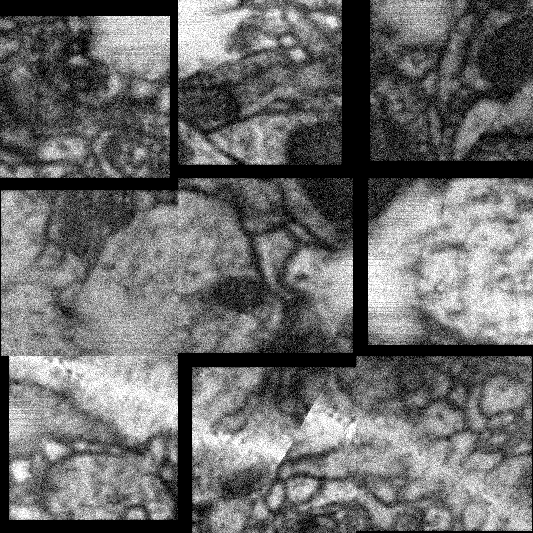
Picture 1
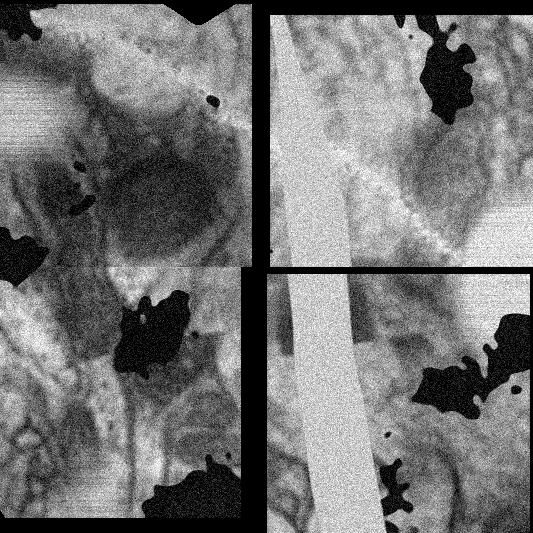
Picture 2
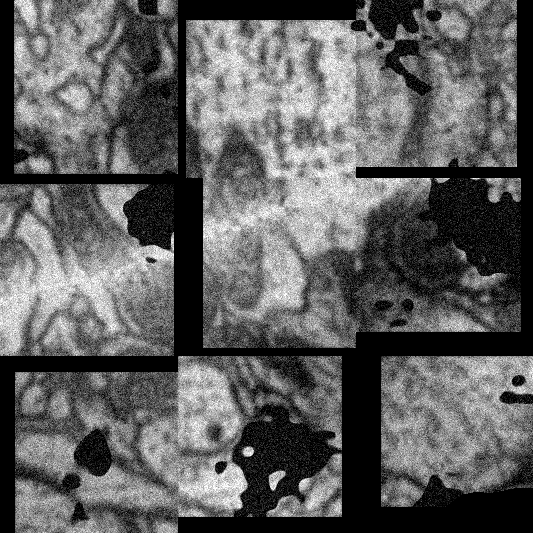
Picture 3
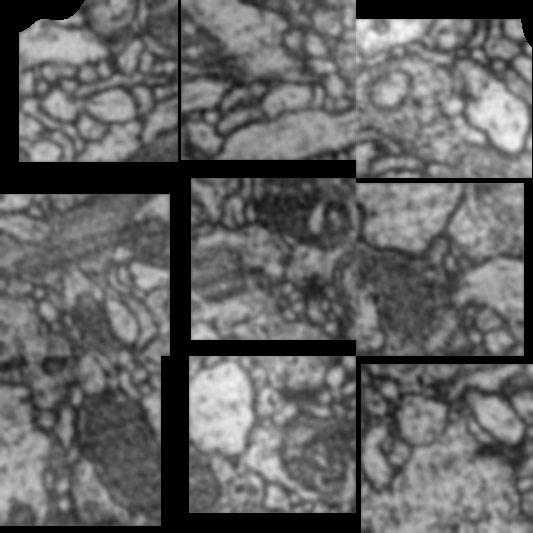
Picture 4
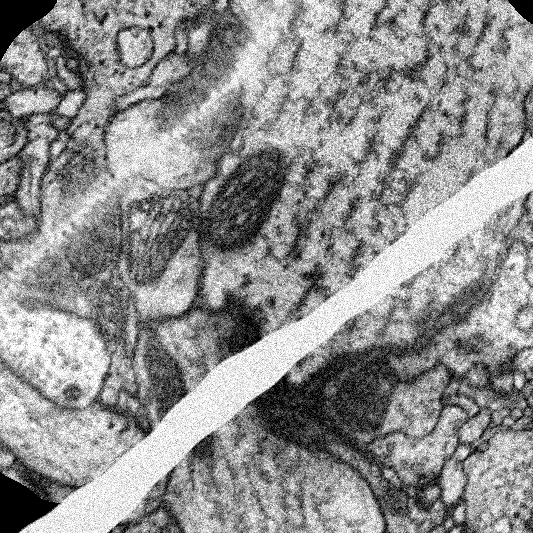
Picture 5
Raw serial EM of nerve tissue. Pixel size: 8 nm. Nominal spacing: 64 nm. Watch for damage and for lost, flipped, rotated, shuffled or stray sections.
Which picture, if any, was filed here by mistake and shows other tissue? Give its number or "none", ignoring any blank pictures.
4

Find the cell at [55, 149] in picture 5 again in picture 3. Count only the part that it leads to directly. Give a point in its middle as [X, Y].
[41, 203]

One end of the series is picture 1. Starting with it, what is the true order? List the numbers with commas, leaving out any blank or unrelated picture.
1, 2, 3, 5

